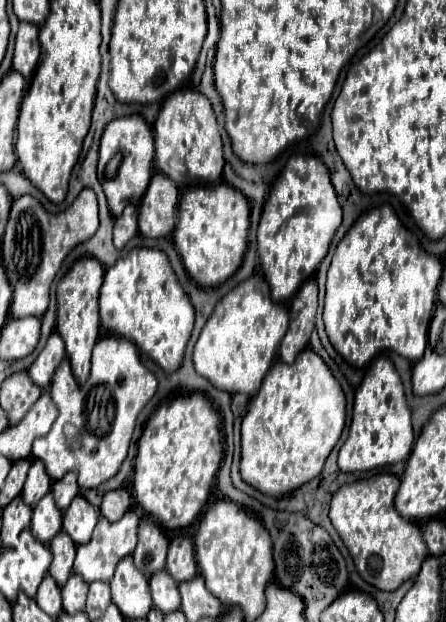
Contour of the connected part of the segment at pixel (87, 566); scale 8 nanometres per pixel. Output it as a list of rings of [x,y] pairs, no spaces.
[[[127,512],[121,520],[117,522],[109,522],[107,518],[99,518],[97,526],[95,526],[95,532],[93,532],[93,538],[83,544],[83,546],[77,546],[77,558],[73,562],[73,572],[79,574],[81,578],[85,578],[87,584],[95,582],[95,580],[101,580],[101,582],[109,582],[113,572],[115,572],[115,566],[121,558],[129,556],[135,546],[137,546],[137,526],[139,526],[139,518],[135,512]]]

